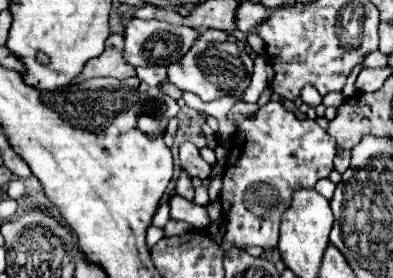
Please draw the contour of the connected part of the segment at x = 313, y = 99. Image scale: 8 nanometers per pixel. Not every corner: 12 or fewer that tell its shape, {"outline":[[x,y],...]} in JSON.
{"outline":[[304,86],[300,98],[310,107],[322,103],[322,96],[314,86]]}

